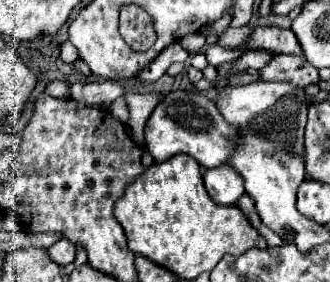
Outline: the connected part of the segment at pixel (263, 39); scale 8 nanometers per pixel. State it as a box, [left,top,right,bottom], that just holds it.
[247,26,301,54]

